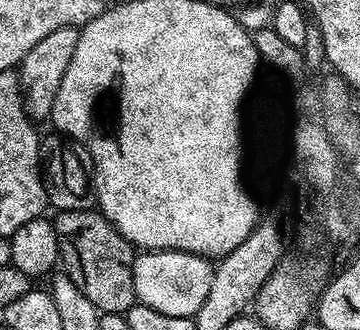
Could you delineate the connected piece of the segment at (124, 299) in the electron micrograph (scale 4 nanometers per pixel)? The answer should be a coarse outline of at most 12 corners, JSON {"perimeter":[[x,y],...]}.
{"perimeter":[[95,208],[57,212],[63,272],[100,313],[137,304],[137,250]]}

